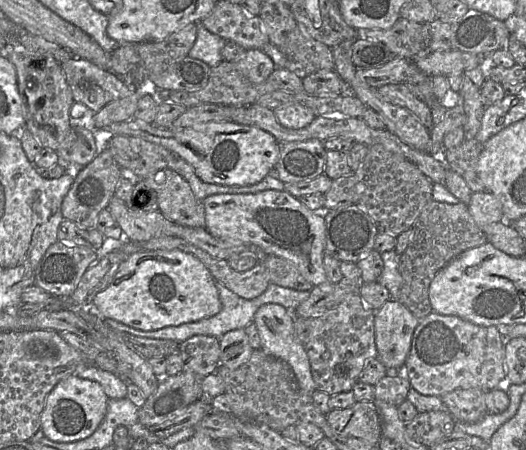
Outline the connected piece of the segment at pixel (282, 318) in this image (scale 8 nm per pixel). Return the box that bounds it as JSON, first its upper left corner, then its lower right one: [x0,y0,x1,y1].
[253,304,316,393]

